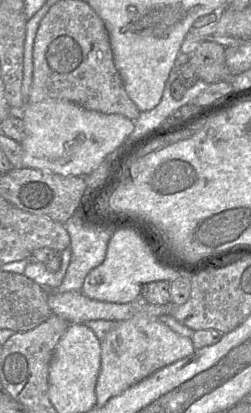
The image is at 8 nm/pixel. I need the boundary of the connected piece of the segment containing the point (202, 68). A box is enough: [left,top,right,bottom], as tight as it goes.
[187,41,233,84]

